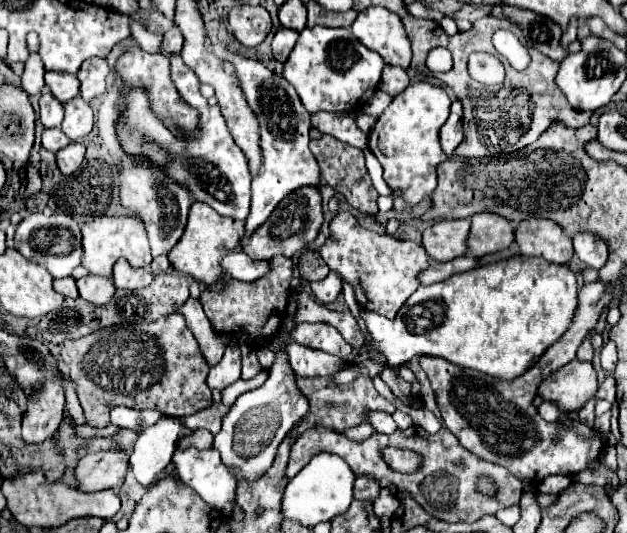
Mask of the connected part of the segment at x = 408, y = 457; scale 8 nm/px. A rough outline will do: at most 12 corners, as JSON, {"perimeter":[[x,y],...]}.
{"perimeter":[[400,449],[384,451],[394,471],[410,473],[420,465],[420,457]]}

